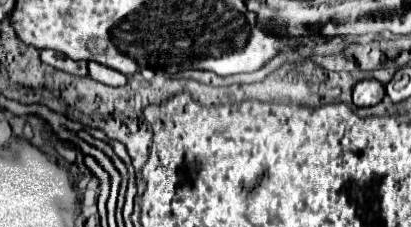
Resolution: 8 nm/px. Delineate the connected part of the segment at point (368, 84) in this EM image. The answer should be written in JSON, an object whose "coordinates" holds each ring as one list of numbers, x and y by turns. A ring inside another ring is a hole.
{"coordinates":[[364,79,354,87,354,105,358,107,370,107,382,101,384,97,384,85,376,79]]}

